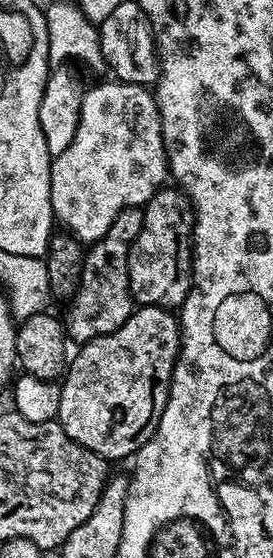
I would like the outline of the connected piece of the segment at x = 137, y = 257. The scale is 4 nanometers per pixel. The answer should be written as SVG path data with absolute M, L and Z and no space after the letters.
M167 185L155 192L155 196L142 208L143 228L131 246L127 258L127 276L131 298L136 304L144 307L161 307L164 309L182 308L191 290L193 274L193 243L189 236L193 231L193 208L190 199L182 190Z

